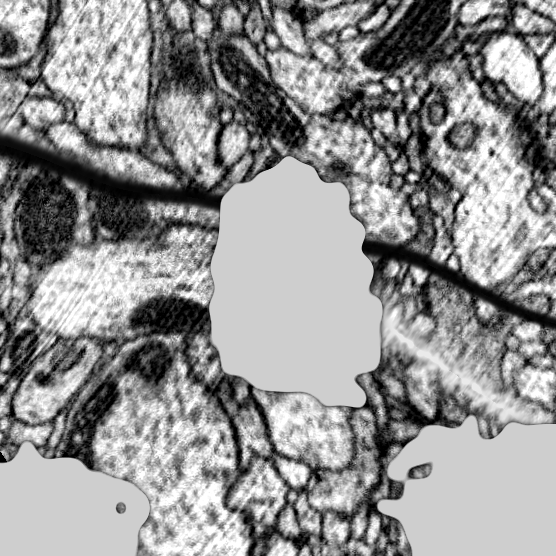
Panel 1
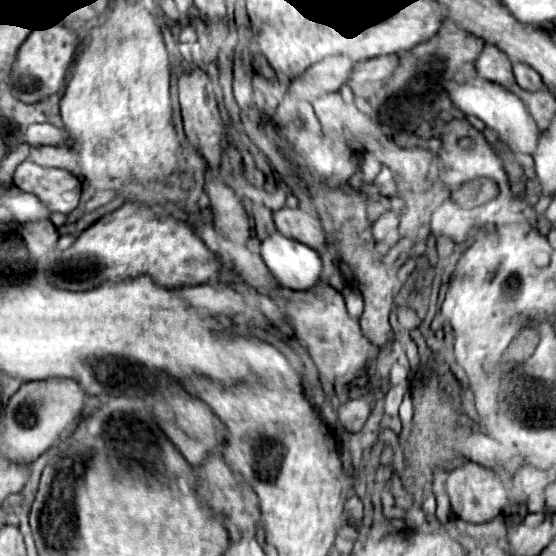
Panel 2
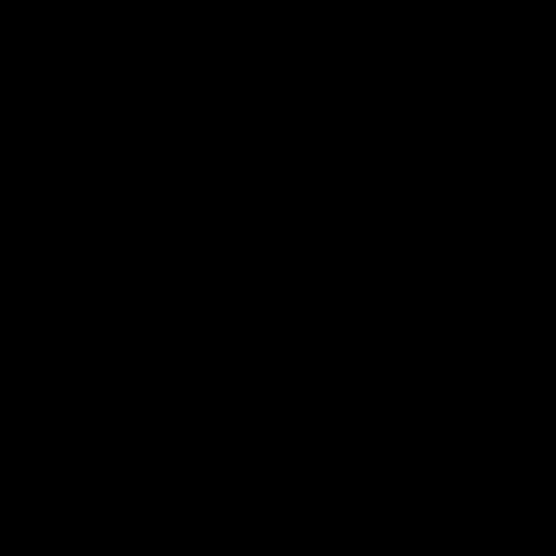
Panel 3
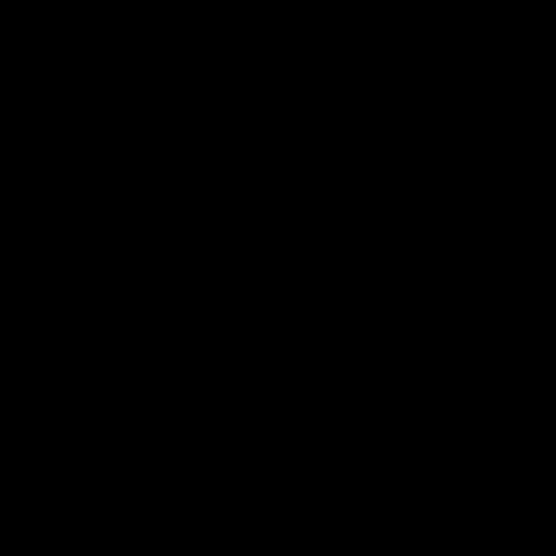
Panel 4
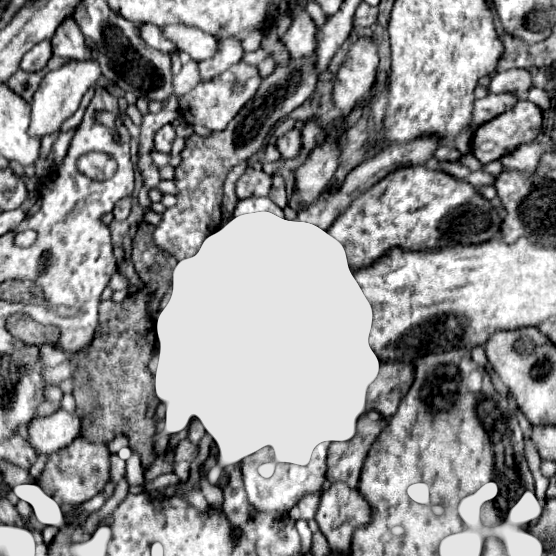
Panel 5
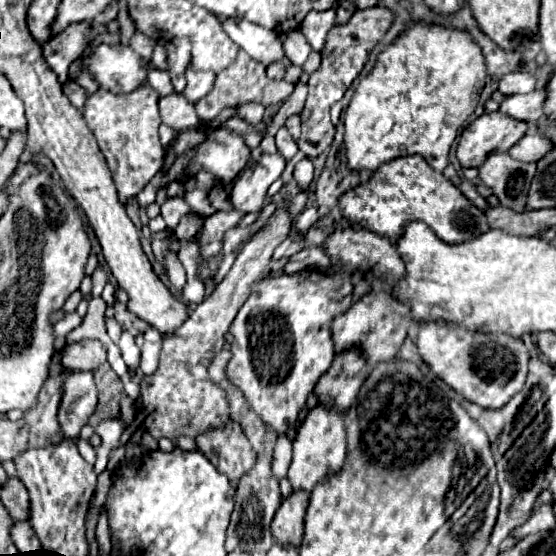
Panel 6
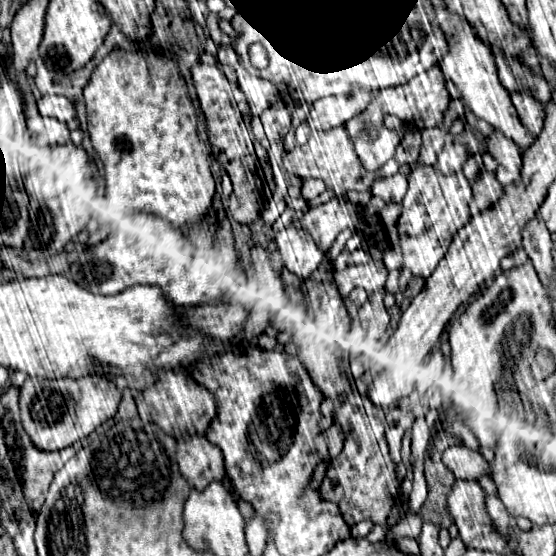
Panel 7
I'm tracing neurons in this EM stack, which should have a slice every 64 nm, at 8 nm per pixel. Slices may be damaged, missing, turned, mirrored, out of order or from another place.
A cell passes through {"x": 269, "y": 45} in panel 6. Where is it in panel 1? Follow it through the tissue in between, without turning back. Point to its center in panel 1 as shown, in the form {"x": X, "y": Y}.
{"x": 336, "y": 20}

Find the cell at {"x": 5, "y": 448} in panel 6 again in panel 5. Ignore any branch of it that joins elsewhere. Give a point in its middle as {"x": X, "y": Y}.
{"x": 18, "y": 451}

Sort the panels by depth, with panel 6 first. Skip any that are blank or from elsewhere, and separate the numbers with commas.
6, 7, 2, 5, 1

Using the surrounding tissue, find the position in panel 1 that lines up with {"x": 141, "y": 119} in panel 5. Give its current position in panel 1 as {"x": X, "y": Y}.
{"x": 404, "y": 98}

